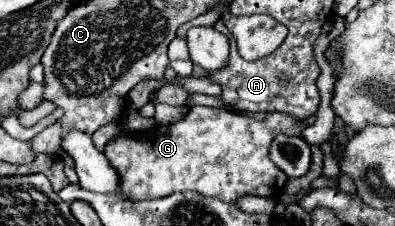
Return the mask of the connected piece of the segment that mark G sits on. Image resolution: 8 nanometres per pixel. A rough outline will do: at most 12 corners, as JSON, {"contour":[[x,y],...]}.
{"contour":[[207,106],[105,156],[131,200],[195,190],[223,202],[271,198],[287,176],[279,132]]}

